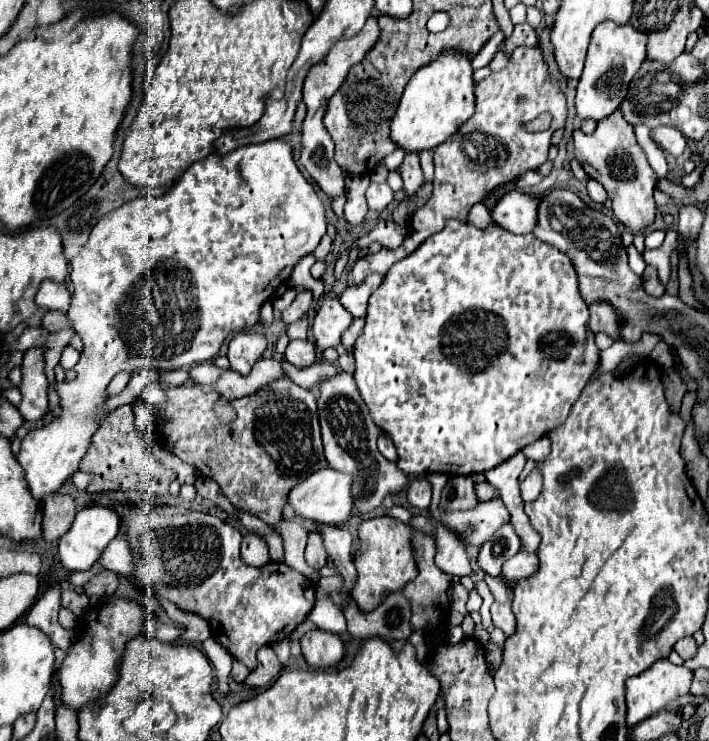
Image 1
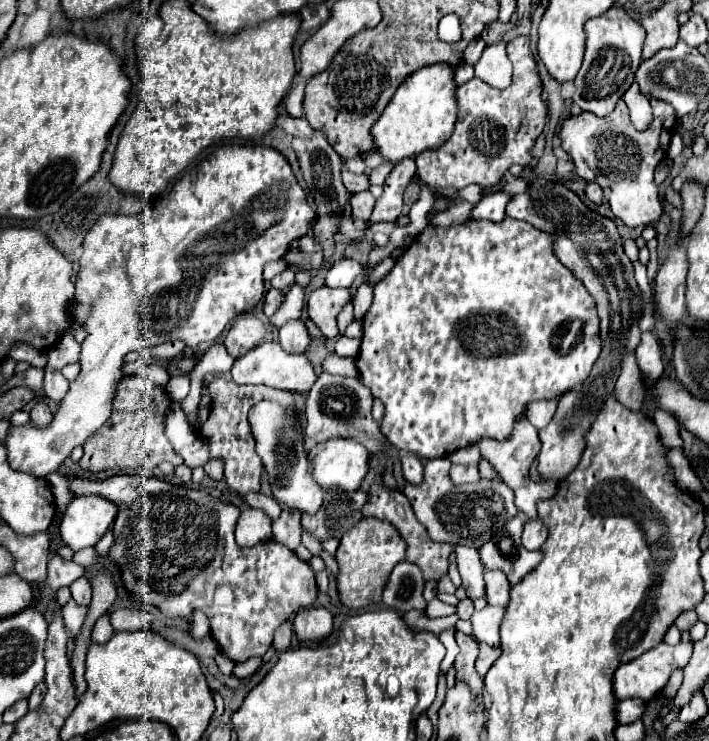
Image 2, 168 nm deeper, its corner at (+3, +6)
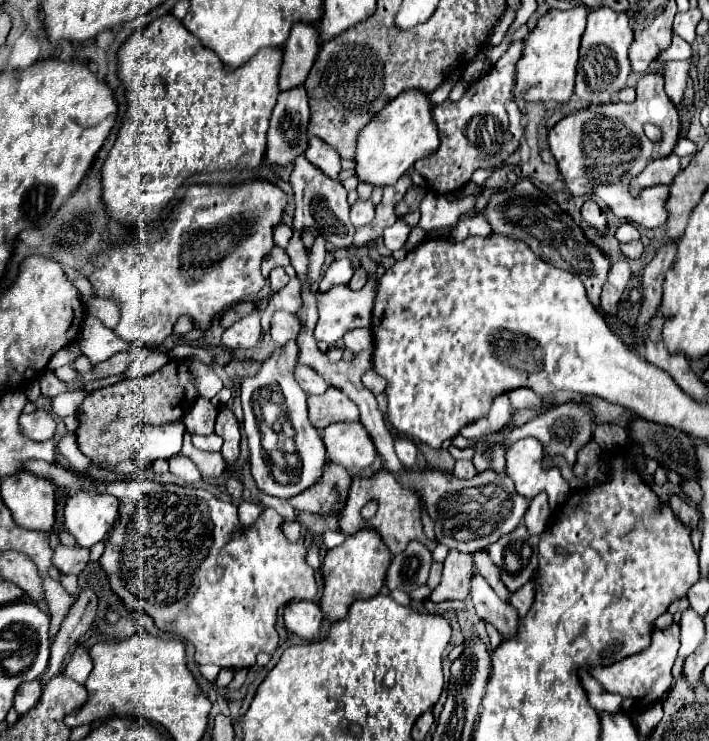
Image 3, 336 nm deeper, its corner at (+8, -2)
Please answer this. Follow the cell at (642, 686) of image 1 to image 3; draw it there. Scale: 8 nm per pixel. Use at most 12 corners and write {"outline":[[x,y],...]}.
{"outline":[[653,629],[649,647],[593,667],[605,691],[657,701],[671,687],[681,629]]}

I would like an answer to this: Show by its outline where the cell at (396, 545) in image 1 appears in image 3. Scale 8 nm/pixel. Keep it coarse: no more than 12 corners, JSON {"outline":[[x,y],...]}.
{"outline":[[361,529],[327,549],[319,607],[339,621],[383,587],[389,551]]}

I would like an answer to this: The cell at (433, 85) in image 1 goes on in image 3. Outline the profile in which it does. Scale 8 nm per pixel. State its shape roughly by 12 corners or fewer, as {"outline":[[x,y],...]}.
{"outline":[[405,91],[357,137],[355,175],[385,187],[439,145],[429,97]]}

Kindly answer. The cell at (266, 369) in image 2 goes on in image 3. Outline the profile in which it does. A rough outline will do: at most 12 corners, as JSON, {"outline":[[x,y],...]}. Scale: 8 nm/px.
{"outline":[[297,365],[295,377],[307,395],[321,395],[329,383],[311,367]]}

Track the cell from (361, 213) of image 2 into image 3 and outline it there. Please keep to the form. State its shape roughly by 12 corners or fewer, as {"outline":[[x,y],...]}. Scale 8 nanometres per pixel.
{"outline":[[371,201],[351,205],[355,227],[371,223],[375,205]]}

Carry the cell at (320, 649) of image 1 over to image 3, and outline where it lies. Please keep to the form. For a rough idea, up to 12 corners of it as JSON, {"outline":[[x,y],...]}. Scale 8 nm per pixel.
{"outline":[[315,601],[283,609],[285,627],[305,641],[319,635],[323,613]]}

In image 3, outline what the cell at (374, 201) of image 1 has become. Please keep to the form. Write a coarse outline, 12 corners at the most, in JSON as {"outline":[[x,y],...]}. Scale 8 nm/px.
{"outline":[[311,137],[305,157],[337,179],[339,155],[325,141]]}

